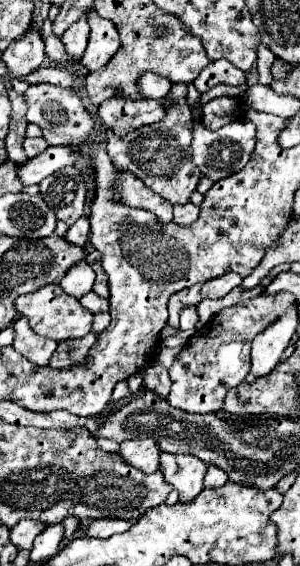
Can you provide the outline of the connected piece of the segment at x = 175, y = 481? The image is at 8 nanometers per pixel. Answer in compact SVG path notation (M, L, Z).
M161 455L161 473L165 481L179 491L179 501L189 503L203 491L207 465L193 455Z

